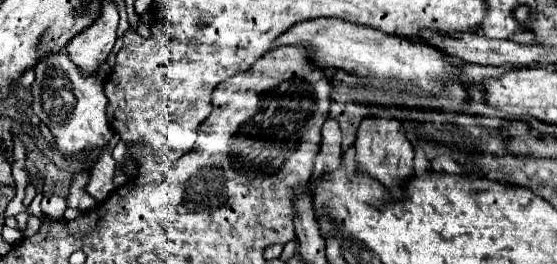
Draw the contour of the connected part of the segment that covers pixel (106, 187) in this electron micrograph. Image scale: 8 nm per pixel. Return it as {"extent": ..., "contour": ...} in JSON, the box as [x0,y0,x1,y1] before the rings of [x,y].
{"extent":[86,134,119,203],"contour":[[[114,134],[112,139],[99,154],[97,162],[90,171],[90,180],[86,190],[99,203],[109,198],[115,189],[113,177],[116,163],[112,158],[112,151],[119,140],[119,134]]]}

